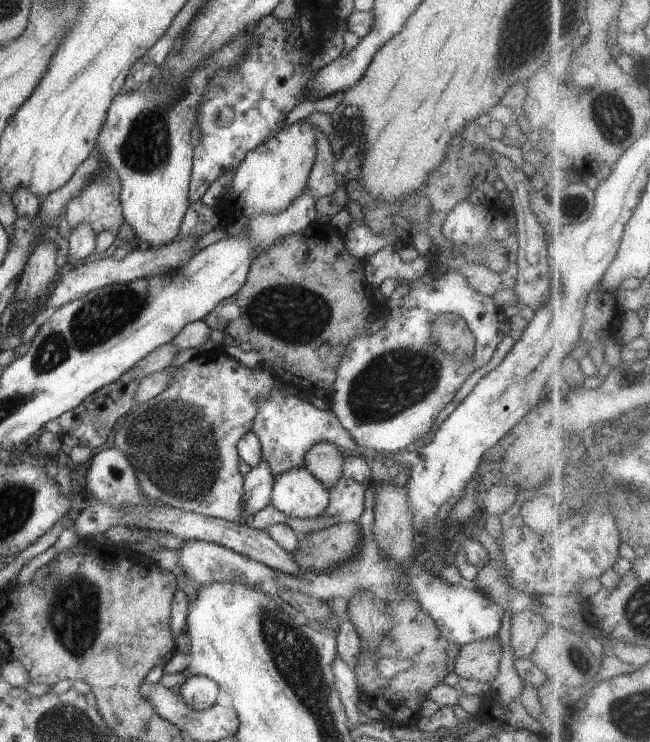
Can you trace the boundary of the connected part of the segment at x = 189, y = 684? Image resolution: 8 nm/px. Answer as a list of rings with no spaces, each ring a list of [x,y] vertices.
[[[190,676],[180,686],[179,694],[194,710],[206,710],[214,706],[220,688],[214,680],[204,676]]]

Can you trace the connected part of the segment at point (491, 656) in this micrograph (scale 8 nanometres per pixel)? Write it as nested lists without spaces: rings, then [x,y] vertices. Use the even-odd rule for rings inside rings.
[[[499,638],[475,640],[460,647],[454,670],[460,678],[491,684],[496,680],[502,658],[502,642]]]

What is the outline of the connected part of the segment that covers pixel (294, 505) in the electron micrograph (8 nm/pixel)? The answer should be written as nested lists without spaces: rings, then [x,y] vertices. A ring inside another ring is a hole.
[[[292,468],[276,476],[271,504],[290,518],[318,518],[330,504],[330,494],[305,468]]]

